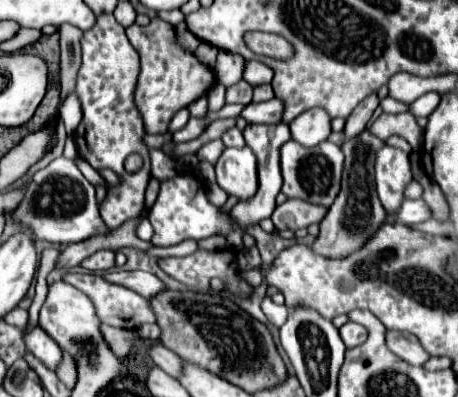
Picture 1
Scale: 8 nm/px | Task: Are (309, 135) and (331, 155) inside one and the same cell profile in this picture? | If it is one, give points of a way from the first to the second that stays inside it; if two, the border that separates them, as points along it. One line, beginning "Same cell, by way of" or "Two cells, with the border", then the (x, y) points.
Two cells, with the border (292, 139), (307, 148), (317, 146), (317, 144), (321, 144), (321, 142), (329, 139)

